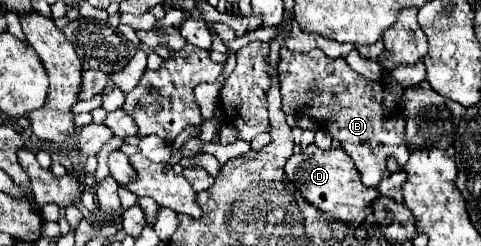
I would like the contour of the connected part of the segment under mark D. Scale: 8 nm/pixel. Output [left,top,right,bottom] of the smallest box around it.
[284,144,380,224]

